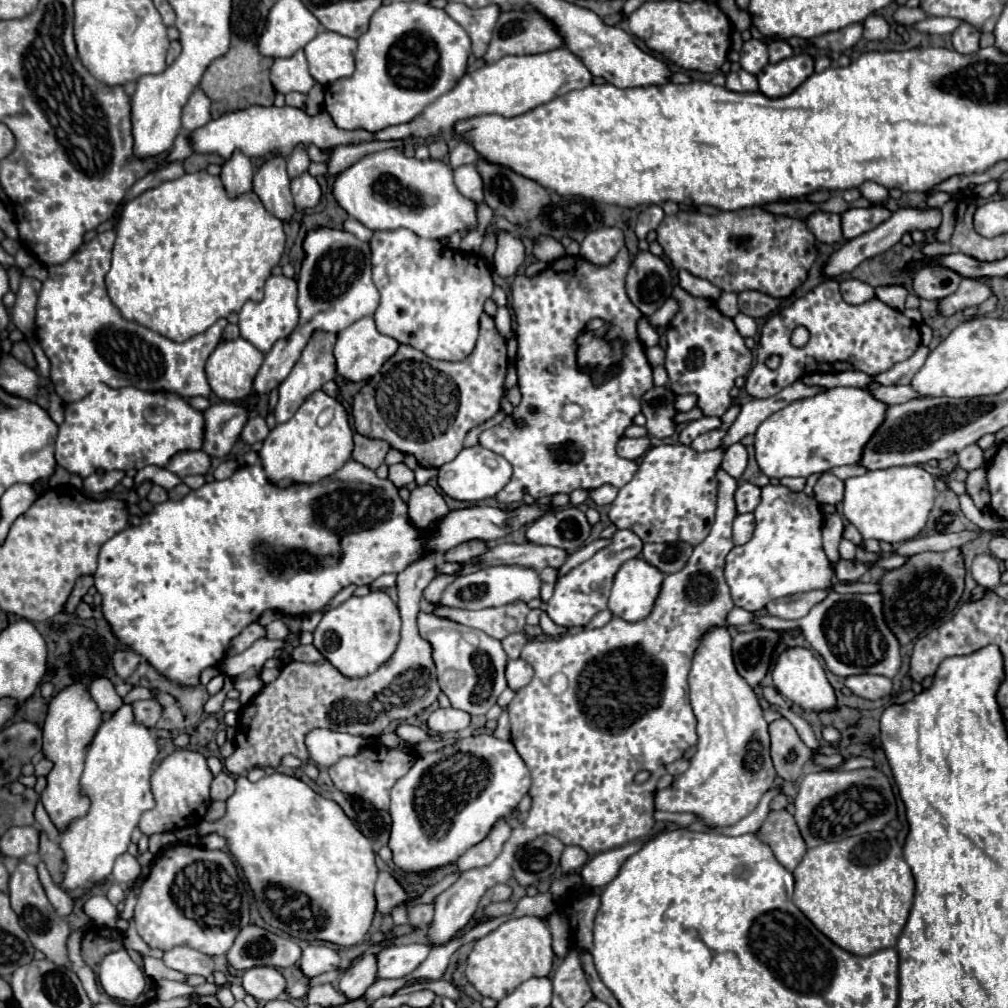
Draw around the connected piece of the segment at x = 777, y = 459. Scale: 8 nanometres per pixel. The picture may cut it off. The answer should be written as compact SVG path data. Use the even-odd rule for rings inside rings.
M835 387L821 391L807 399L797 399L785 409L767 417L755 433L755 459L767 477L809 477L811 473L825 473L833 467L859 463L865 445L885 421L889 405L875 399L867 389Z

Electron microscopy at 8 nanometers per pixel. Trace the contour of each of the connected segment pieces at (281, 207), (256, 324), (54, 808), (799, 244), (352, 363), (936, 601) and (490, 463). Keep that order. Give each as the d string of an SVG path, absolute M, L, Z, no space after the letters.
M279 153L267 157L253 177L253 191L261 197L265 209L277 215L281 221L291 219L295 213L289 183L287 161Z
M271 275L265 283L265 299L255 303L247 301L243 309L239 311L239 329L241 337L253 343L259 351L267 353L277 339L283 339L293 333L293 329L299 323L299 311L297 311L297 283L295 279L289 279L285 275Z
M83 683L67 685L49 701L43 725L43 755L53 763L53 769L47 775L47 787L41 793L41 801L57 831L67 829L69 823L85 817L85 813L89 811L91 803L87 795L81 791L81 775L87 747L93 741L101 723L101 711Z
M759 207L723 211L717 215L685 211L679 211L677 215L667 215L657 227L657 243L663 247L665 257L677 271L685 269L695 277L707 279L721 291L741 293L745 289L755 289L771 297L789 297L807 279L807 271L811 269L817 257L815 235L809 231L805 221L791 219L785 215L773 215Z
M363 317L359 321L355 321L353 325L349 325L347 329L343 329L341 333L337 333L337 343L335 343L335 373L341 377L343 383L359 383L359 381L367 381L371 379L381 365L395 355L399 343L393 337L381 335L375 327L373 317Z
M951 549L945 553L919 553L913 555L903 567L887 571L881 579L881 595L885 597L883 611L885 621L897 635L899 643L907 645L909 641L917 639L919 633L933 627L933 623L939 623L951 615L963 595L963 581L965 563L961 549Z
M475 445L475 447L461 449L461 453L453 461L449 461L449 463L439 467L437 485L451 499L483 501L483 499L495 497L497 491L501 491L509 483L511 475L513 475L513 467L511 467L511 463L505 457L485 449L481 445Z

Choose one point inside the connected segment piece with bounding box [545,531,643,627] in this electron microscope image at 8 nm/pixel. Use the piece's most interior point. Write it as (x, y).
(582, 593)

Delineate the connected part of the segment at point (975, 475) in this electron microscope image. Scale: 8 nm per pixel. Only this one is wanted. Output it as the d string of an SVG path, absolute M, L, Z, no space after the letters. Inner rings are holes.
M985 467L981 471L971 471L967 475L967 495L975 501L979 509L985 509L989 505L989 491L985 487Z

